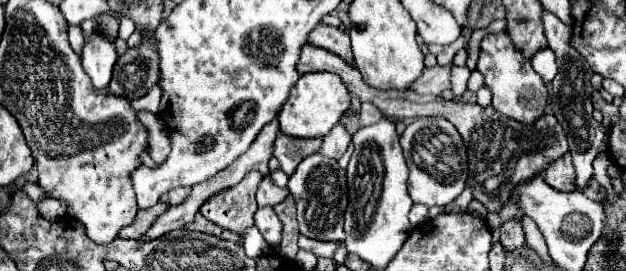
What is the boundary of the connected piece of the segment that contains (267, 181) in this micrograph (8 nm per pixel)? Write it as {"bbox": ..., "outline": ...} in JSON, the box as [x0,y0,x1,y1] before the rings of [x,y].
{"bbox":[257,177,289,207],"outline":[[[265,177],[265,179],[261,181],[259,189],[257,189],[257,203],[259,203],[259,207],[277,205],[277,203],[281,203],[287,195],[289,195],[287,189],[277,187],[277,185],[271,181],[271,177]]]}

